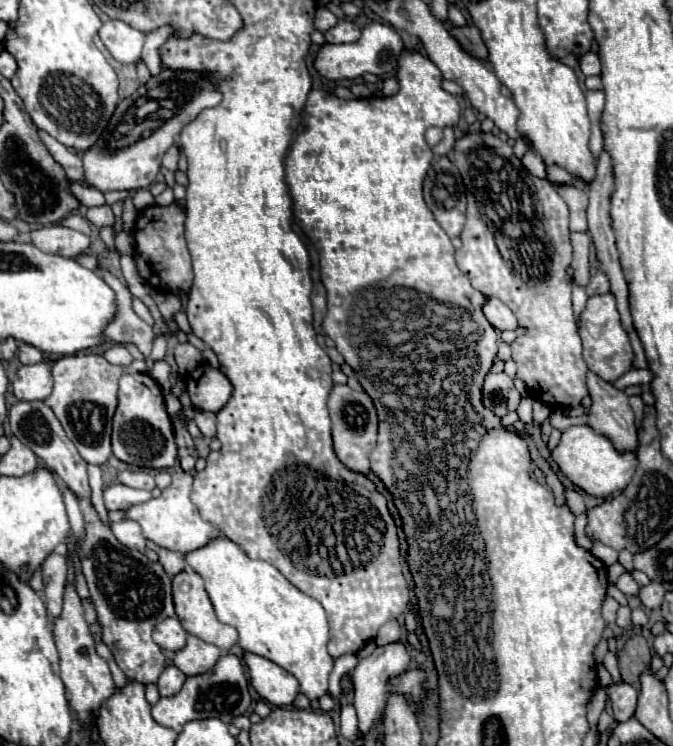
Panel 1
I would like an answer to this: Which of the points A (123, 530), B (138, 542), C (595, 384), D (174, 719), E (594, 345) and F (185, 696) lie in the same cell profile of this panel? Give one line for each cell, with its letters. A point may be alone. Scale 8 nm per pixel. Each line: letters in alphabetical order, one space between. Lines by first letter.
A B
C
D F
E

